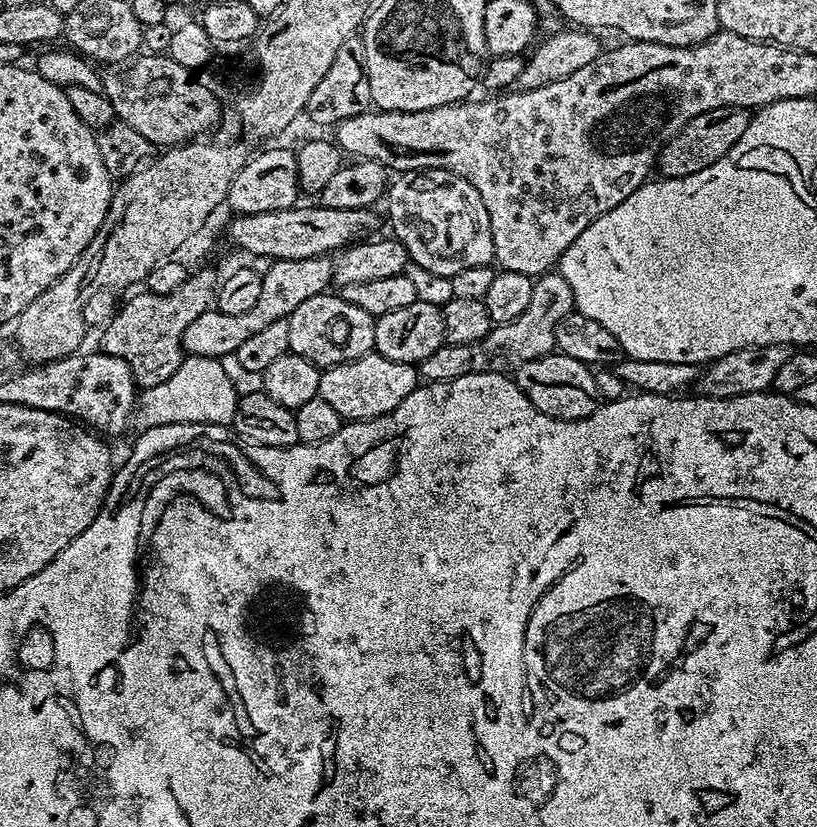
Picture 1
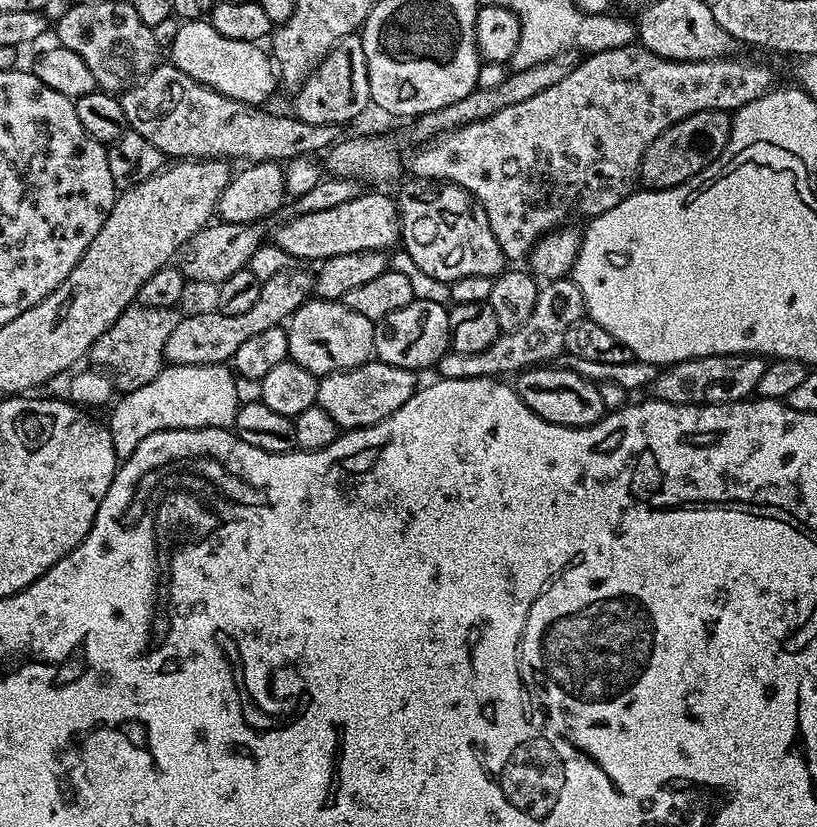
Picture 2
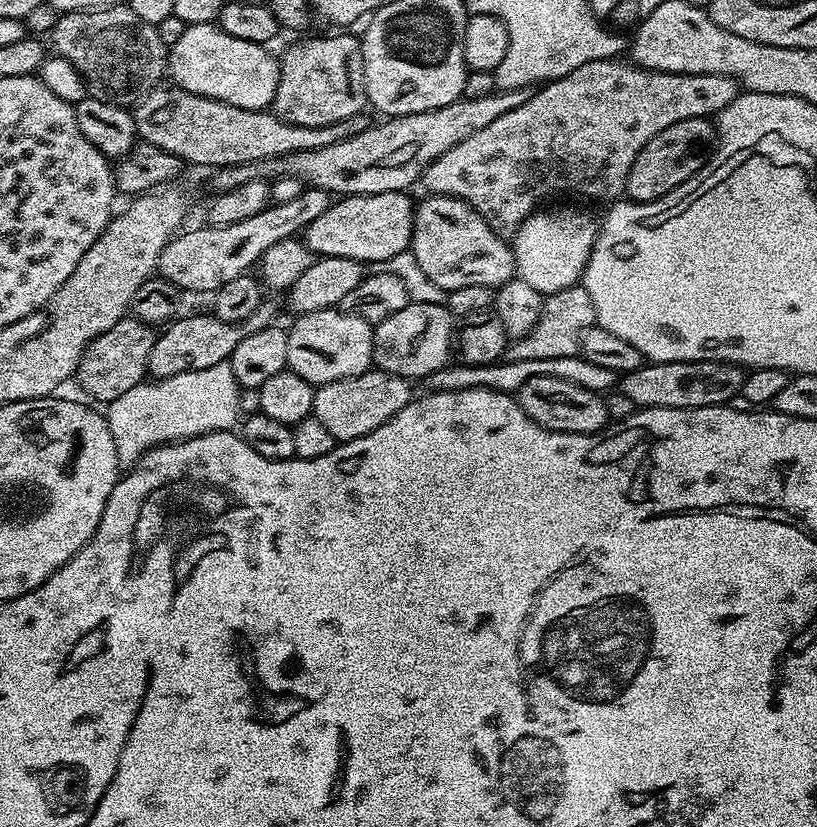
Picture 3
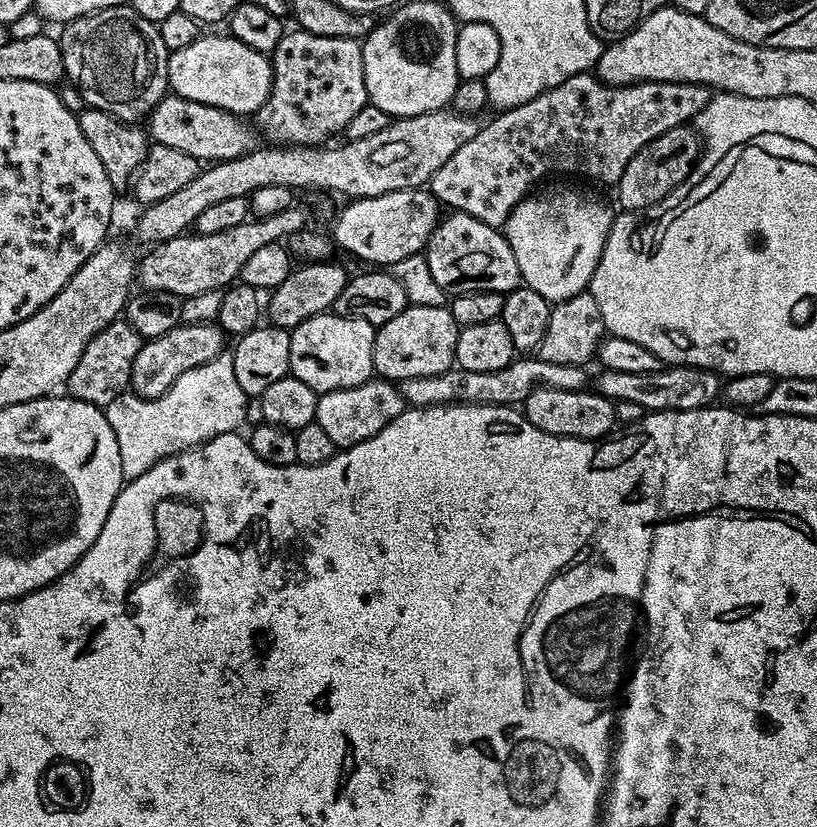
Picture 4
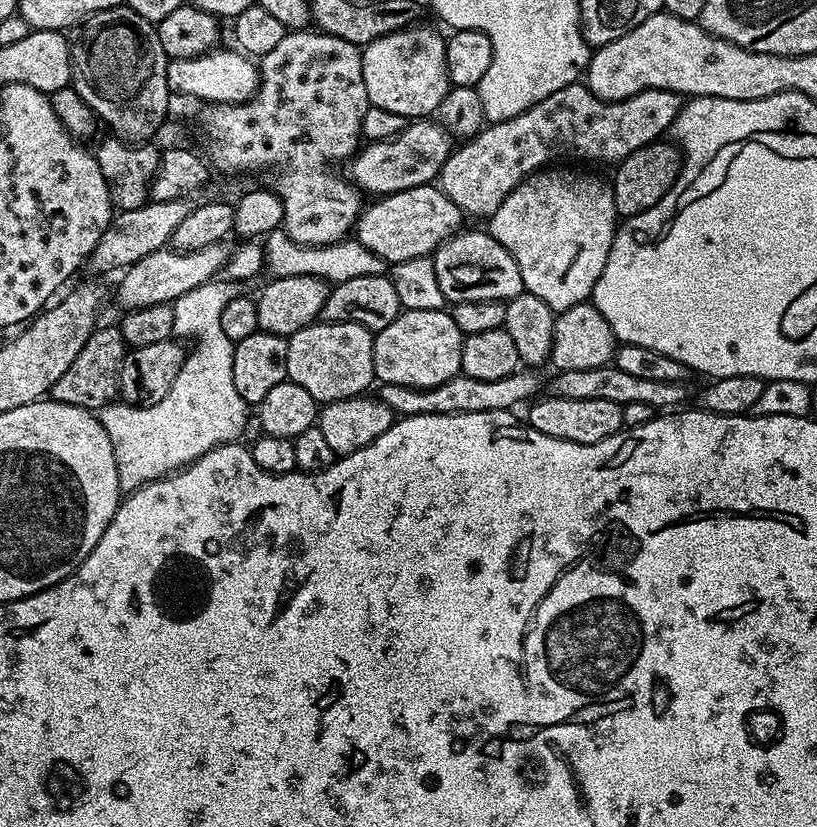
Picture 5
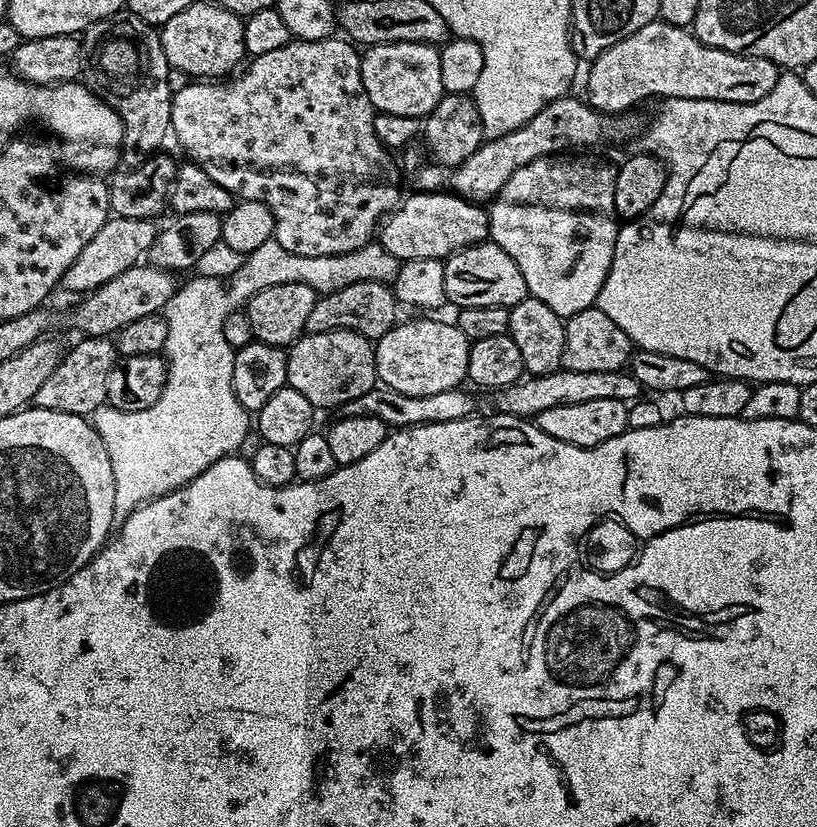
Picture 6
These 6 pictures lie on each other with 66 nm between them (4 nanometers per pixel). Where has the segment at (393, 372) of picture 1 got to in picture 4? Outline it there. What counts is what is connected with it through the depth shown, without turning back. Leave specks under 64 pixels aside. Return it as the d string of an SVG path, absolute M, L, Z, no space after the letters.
M373 378L362 382L362 386L319 393L314 422L322 426L323 432L334 441L337 450L343 450L374 438L374 434L386 430L386 426L390 426L390 422L394 422L394 418L398 418L405 410L399 387L383 378Z

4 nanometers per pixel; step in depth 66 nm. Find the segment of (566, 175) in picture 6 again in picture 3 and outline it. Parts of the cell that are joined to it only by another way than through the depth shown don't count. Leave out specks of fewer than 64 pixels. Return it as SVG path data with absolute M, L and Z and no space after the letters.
M572 208L534 212L520 224L512 240L519 279L528 282L543 296L573 287L583 277L597 231L595 219Z

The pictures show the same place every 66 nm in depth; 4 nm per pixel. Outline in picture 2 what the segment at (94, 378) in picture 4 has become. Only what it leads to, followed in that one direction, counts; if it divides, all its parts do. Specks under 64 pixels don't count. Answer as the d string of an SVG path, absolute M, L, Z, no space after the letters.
M133 302L111 326L92 343L90 360L97 369L111 375L115 387L121 393L138 390L146 382L154 382L166 366L164 351L170 334L182 319L176 308L151 308Z

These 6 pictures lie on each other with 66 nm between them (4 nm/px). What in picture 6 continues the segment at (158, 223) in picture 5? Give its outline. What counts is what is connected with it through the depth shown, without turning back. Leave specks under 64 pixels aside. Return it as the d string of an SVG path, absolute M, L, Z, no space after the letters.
M112 216L86 242L86 247L78 258L74 258L74 263L70 265L70 270L66 270L62 281L62 288L68 292L80 292L87 294L93 292L98 286L110 282L110 278L118 278L122 270L130 270L134 265L141 263L147 257L150 246L154 242L158 231L158 224L155 219L146 218L122 218L121 216Z

